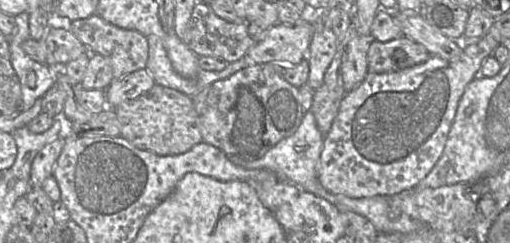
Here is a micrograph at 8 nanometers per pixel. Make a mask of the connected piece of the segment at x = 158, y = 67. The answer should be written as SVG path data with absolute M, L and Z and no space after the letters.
M157 35L147 36L149 55L146 70L160 86L177 90L193 97L212 83L225 79L235 72L256 64L247 54L236 62L228 64L222 71L200 71L196 78L186 79L176 72L162 39Z

